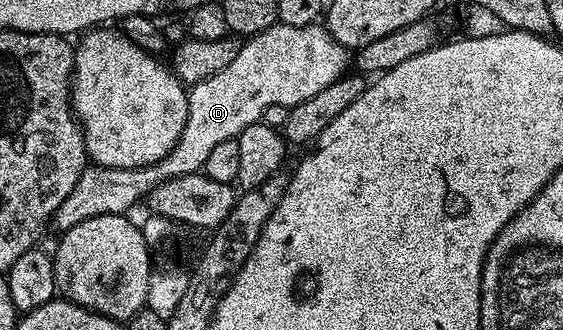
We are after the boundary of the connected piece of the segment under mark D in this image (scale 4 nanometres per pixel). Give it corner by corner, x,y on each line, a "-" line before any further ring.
277,23
268,30
260,34
249,37
239,47
236,58
220,70
220,74
212,74
212,78
204,78
204,82
193,85
188,92
188,118
184,122
184,130
172,146
172,150
160,162
140,166
139,168
105,168
96,163
91,163
80,174
76,186
72,186
72,194
56,211
52,217
53,227
58,227
59,233
66,232
72,226
84,222
88,218
96,218
104,214
120,216
129,213
133,204
138,204
147,199
150,191
160,182
168,182
168,178
180,178
184,174
193,172
202,172
205,163
208,162
208,156
212,153
220,142
228,142
237,138
248,126
259,123
262,116
269,108
282,108
289,110
296,107
297,104
310,99
324,90
334,81
340,80
348,68
348,52
337,44
325,27
317,23
308,26
288,26
284,23

